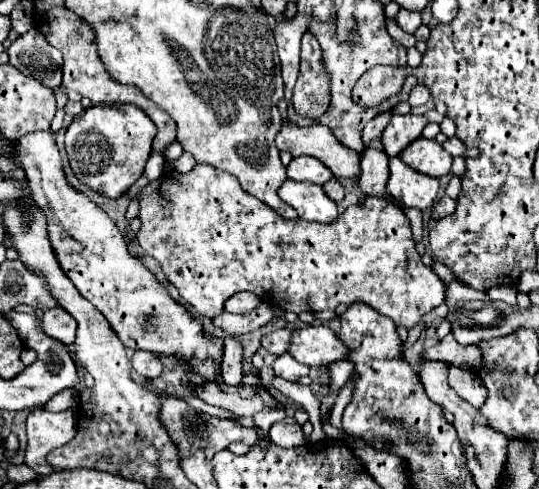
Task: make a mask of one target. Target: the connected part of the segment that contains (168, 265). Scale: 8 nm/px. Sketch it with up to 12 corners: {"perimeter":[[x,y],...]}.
{"perimeter":[[209,165],[137,191],[137,243],[205,317],[251,291],[367,303],[445,301],[407,215],[367,197],[283,219]]}

